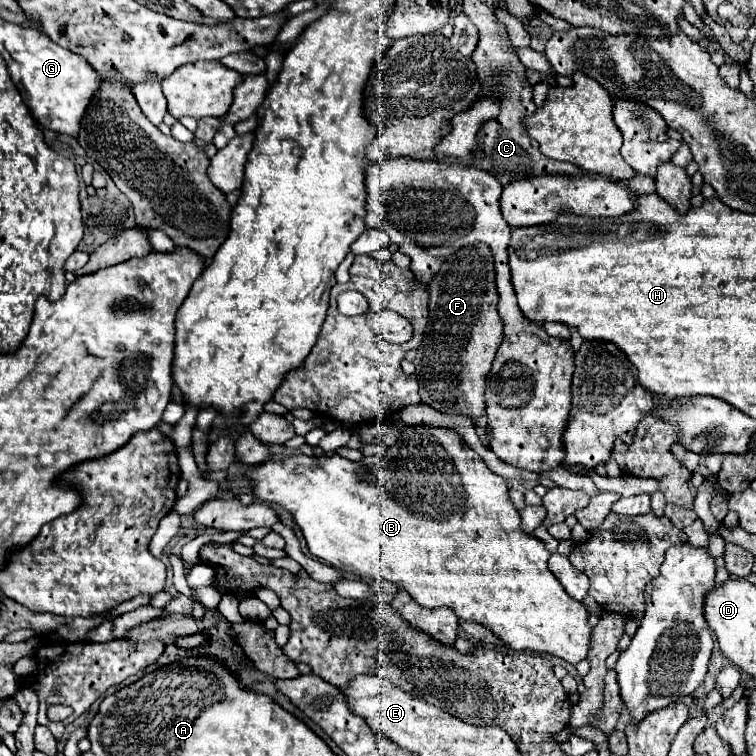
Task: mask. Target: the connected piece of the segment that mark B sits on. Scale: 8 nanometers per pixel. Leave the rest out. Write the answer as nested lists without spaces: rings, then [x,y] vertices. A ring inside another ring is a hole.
[[[405,425],[405,429],[401,431],[401,437],[395,441],[395,445],[391,445],[387,449],[385,457],[363,457],[361,461],[347,461],[339,455],[333,455],[333,457],[289,455],[281,461],[269,459],[259,465],[247,467],[247,475],[243,479],[247,481],[247,485],[253,489],[253,495],[261,503],[279,505],[285,511],[289,511],[293,515],[295,523],[301,527],[311,555],[327,561],[329,565],[333,565],[341,571],[347,571],[347,573],[355,573],[361,579],[369,579],[369,581],[387,579],[387,581],[395,583],[399,589],[407,591],[419,605],[423,605],[427,609],[435,609],[435,607],[443,607],[443,605],[451,607],[459,619],[471,619],[471,621],[477,621],[477,623],[485,625],[487,629],[491,629],[497,637],[501,637],[505,641],[505,645],[509,649],[551,653],[551,655],[557,655],[573,665],[577,665],[581,659],[587,657],[589,635],[591,635],[591,627],[587,623],[587,619],[589,619],[587,609],[583,607],[583,603],[571,599],[565,593],[563,585],[547,569],[547,561],[549,561],[551,553],[545,549],[545,543],[541,539],[521,531],[519,511],[513,507],[513,503],[509,499],[509,487],[507,487],[505,479],[501,475],[493,473],[487,467],[487,463],[465,443],[465,439],[455,429],[433,427],[433,425]],[[393,489],[425,489],[425,493],[421,493],[421,497],[393,497]]]

